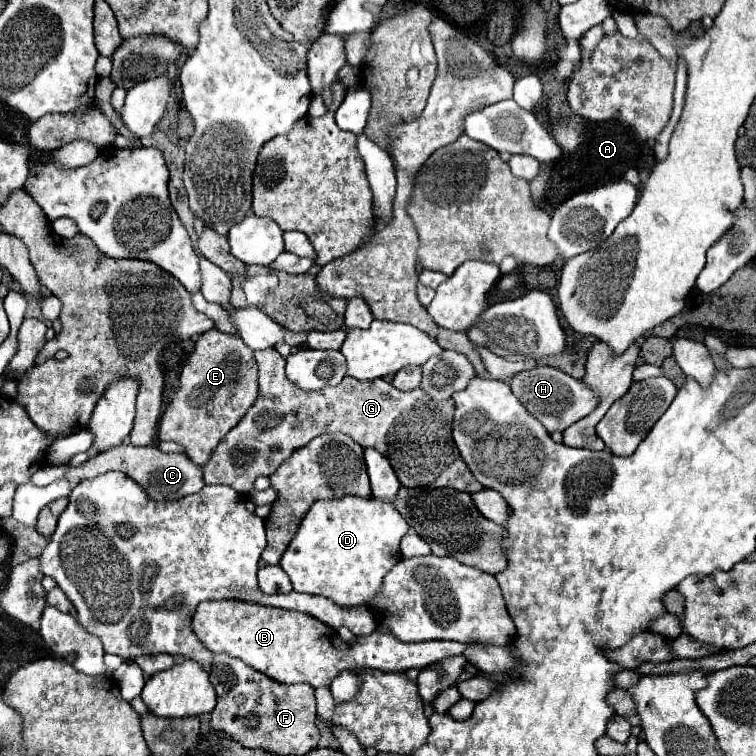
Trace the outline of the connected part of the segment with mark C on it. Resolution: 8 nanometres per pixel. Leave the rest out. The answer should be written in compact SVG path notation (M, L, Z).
M121 444L117 448L105 450L101 454L97 454L95 458L87 460L81 466L71 466L65 474L67 480L85 480L85 478L95 478L107 470L119 470L125 472L127 476L131 476L139 486L145 488L145 492L153 498L153 500L175 500L193 492L199 492L205 484L201 478L201 468L197 464L193 464L185 454L163 454L157 450L157 446L133 446L133 444Z

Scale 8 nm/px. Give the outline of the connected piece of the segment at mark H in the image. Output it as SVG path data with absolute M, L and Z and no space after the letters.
M535 366L531 370L519 372L511 380L511 390L527 408L527 412L545 426L547 432L555 432L555 430L563 432L577 420L585 418L591 410L595 410L595 404L599 404L599 396L595 396L595 392L587 388L587 384L549 366Z

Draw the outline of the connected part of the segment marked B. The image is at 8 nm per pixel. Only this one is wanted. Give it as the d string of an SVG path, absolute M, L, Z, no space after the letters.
M207 600L199 604L193 616L193 632L197 632L199 640L203 646L215 654L223 652L233 658L243 660L257 672L263 672L265 676L281 682L281 684L311 684L313 688L319 686L331 686L331 680L339 676L339 672L347 670L353 674L365 672L365 670L381 670L381 672L405 672L411 668L425 668L433 662L439 662L447 656L459 656L469 644L447 640L427 640L423 644L399 644L395 636L387 636L383 628L375 628L371 636L359 636L353 642L341 640L339 634L335 634L333 628L327 624L307 616L305 612L297 610L285 610L285 608L273 608L273 606L261 606L255 602L245 602L245 600Z

